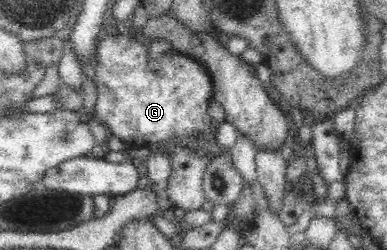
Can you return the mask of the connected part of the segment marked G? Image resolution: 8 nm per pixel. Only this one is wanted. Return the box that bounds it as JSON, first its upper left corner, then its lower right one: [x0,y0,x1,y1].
[94,36,214,211]

